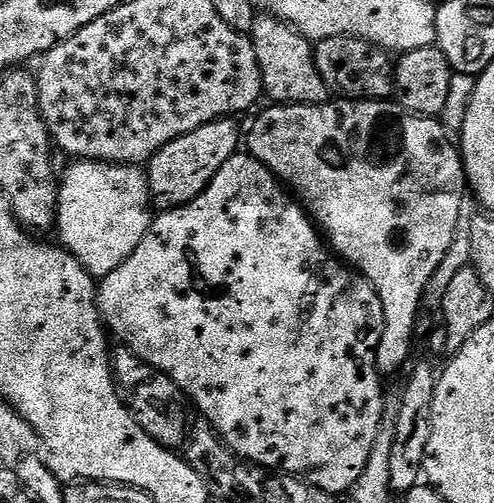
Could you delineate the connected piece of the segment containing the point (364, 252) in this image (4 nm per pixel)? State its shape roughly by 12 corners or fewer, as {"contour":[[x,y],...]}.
{"contour":[[396,101],[271,104],[244,145],[384,307],[407,368],[467,204]]}

